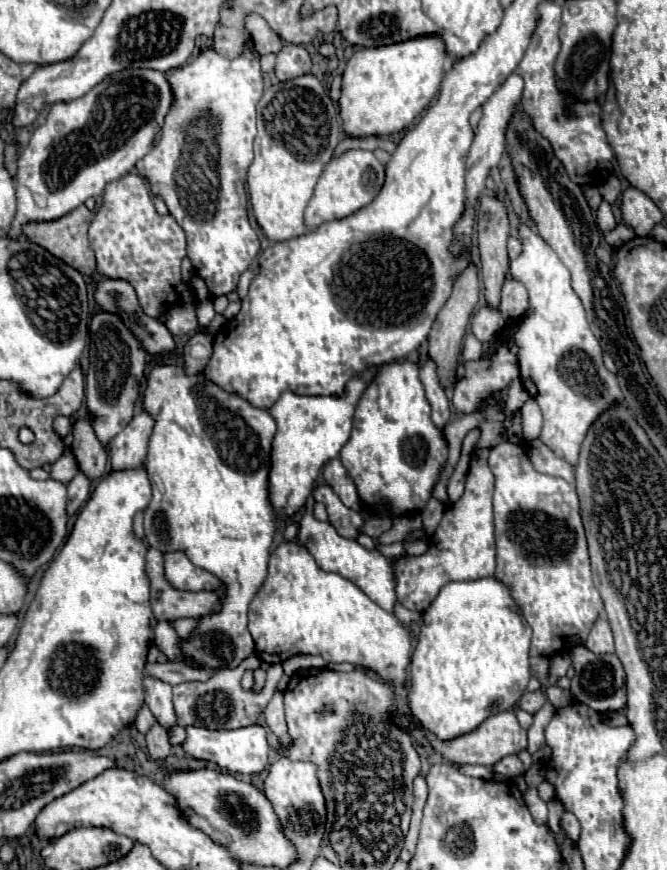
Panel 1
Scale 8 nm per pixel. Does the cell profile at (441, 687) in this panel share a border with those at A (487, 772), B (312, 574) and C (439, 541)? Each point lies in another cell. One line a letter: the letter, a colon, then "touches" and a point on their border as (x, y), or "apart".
A: apart
B: touches (409, 663)
C: touches (454, 581)

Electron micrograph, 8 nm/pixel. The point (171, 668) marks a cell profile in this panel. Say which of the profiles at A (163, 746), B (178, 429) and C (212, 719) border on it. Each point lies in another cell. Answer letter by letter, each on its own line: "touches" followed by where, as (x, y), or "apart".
A: apart
B: touches (198, 668)
C: touches (196, 680)

